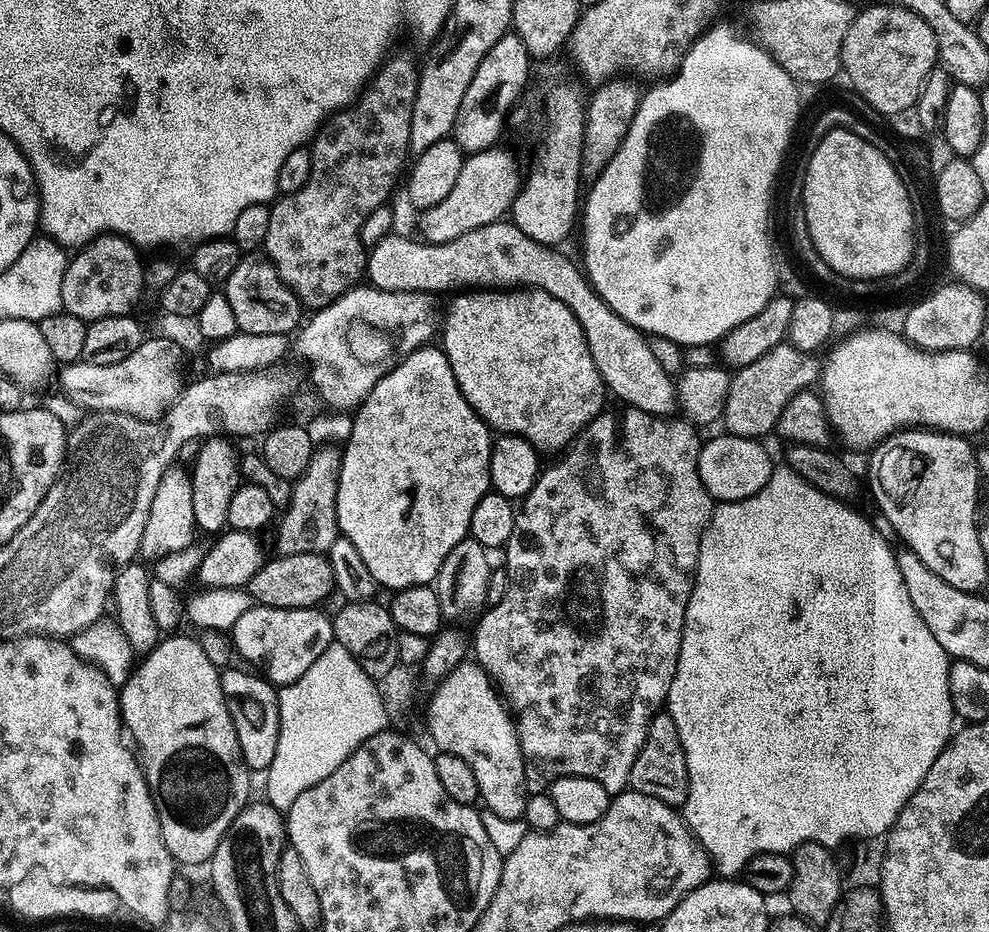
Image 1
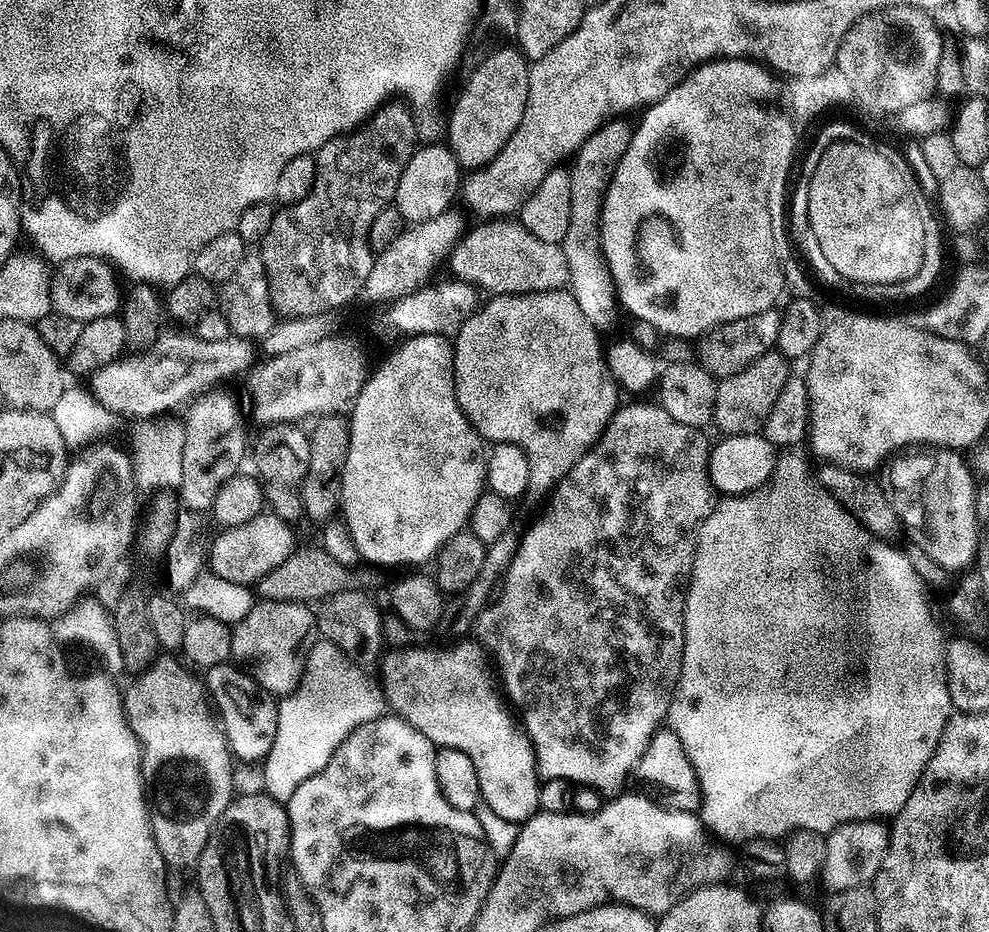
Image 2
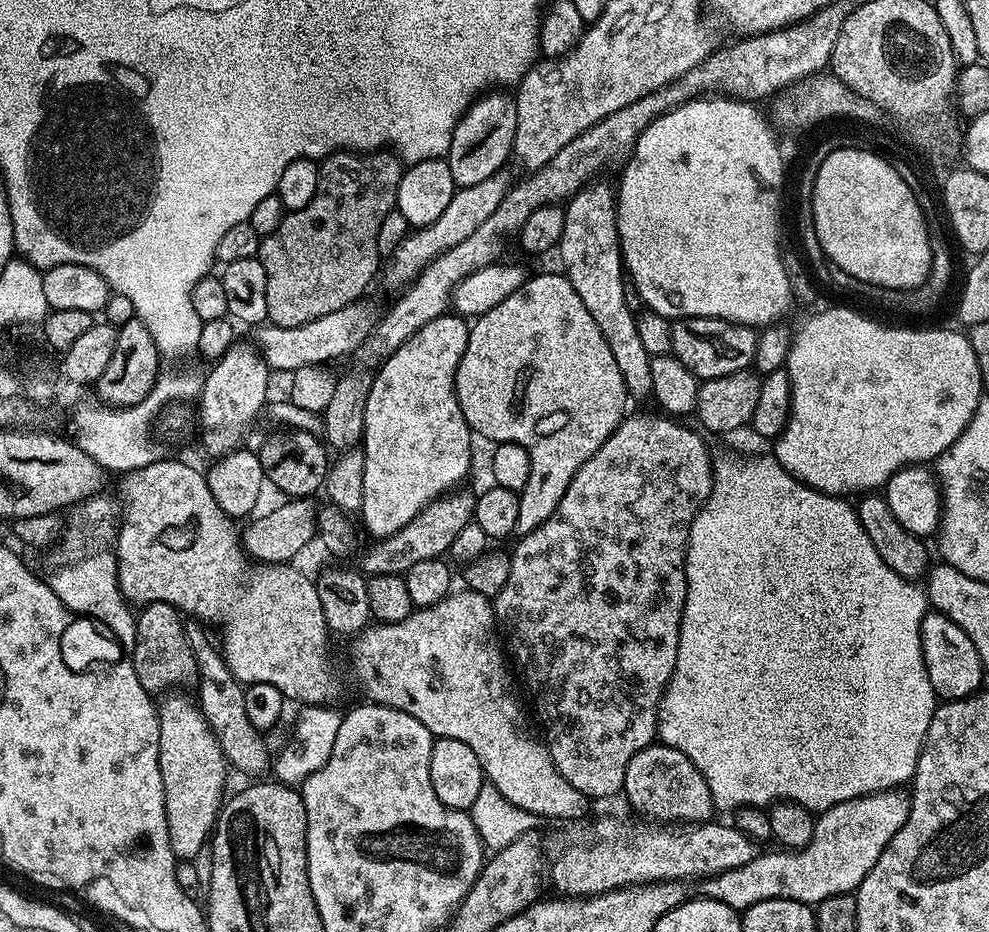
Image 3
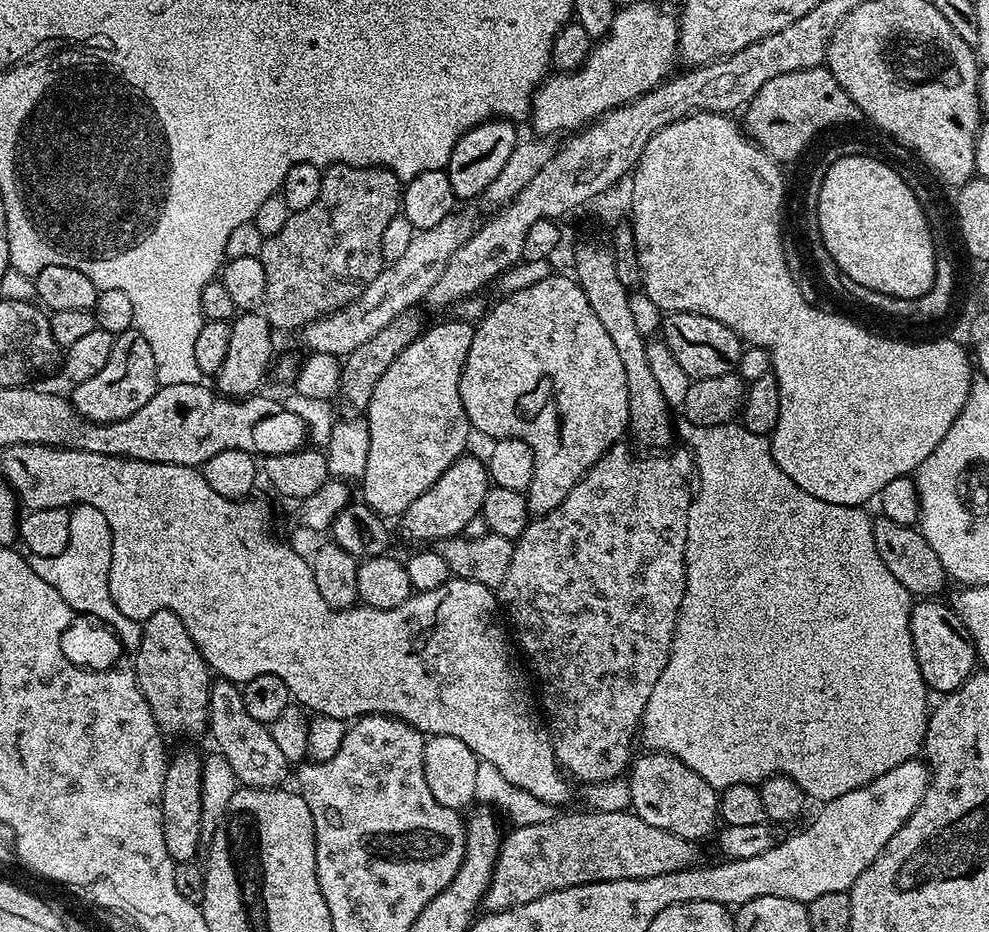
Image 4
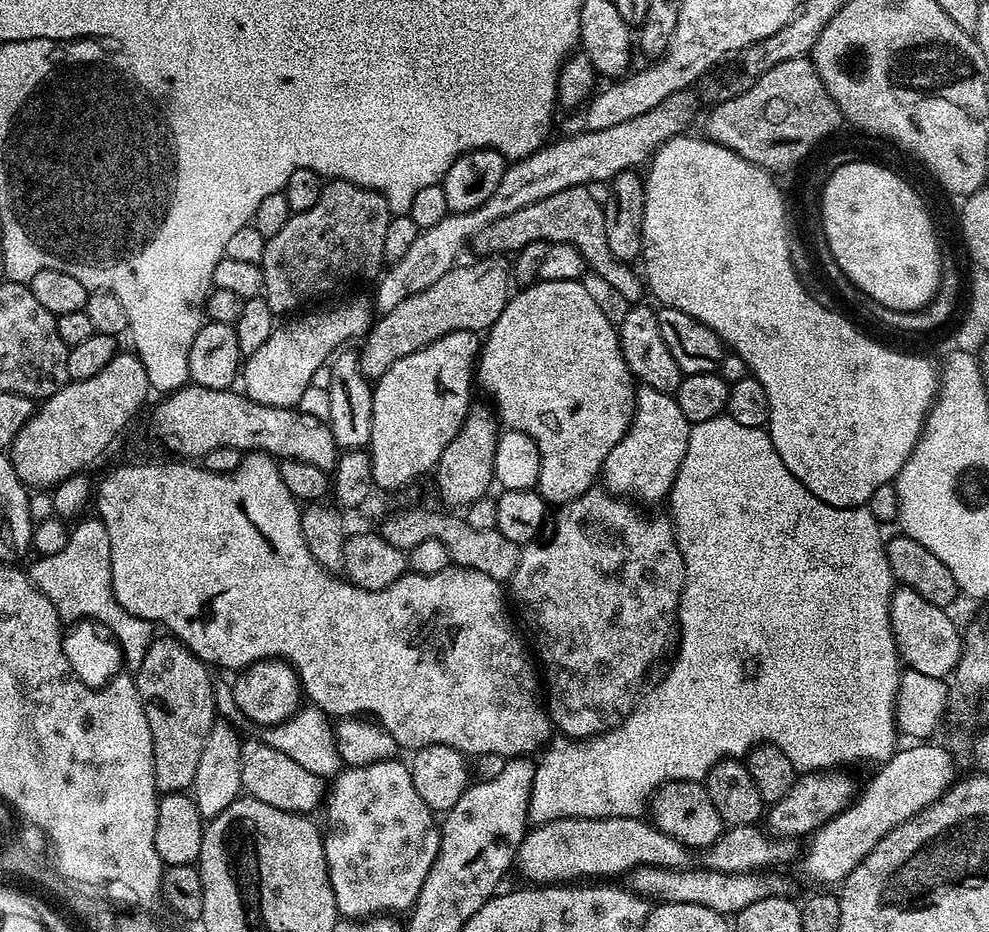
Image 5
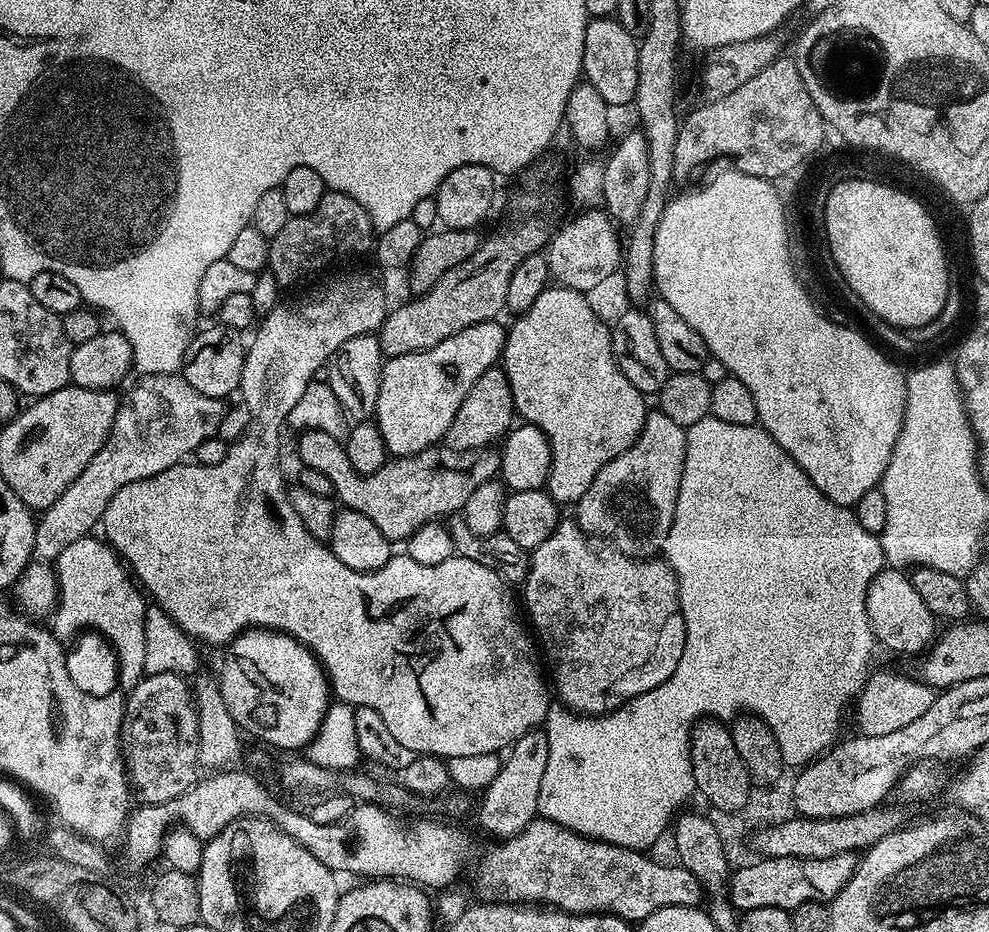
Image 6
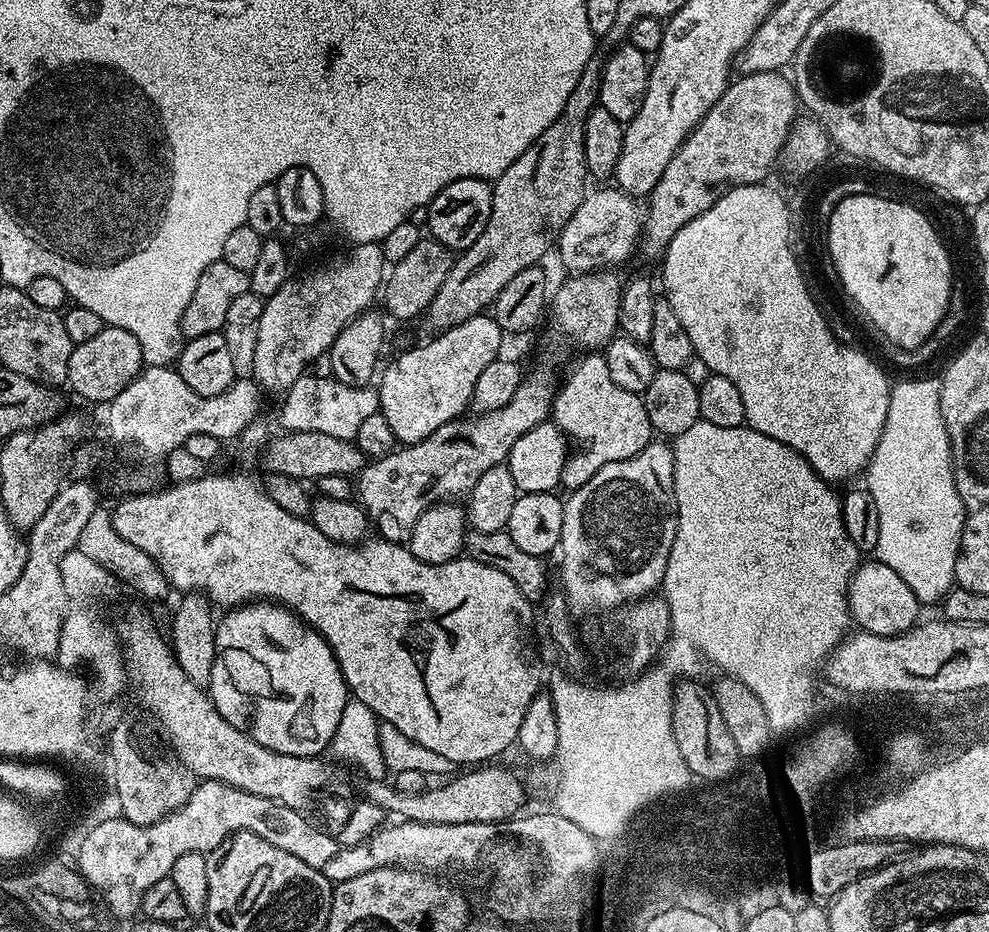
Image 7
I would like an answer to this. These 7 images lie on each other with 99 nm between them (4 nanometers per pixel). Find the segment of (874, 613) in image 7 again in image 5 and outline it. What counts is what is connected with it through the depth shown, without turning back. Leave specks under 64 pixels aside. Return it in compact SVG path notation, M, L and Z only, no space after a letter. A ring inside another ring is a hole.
M900 586L893 591L890 598L892 633L900 659L909 669L940 680L951 677L962 651L962 632L948 615L945 609L926 602L926 598L912 588Z

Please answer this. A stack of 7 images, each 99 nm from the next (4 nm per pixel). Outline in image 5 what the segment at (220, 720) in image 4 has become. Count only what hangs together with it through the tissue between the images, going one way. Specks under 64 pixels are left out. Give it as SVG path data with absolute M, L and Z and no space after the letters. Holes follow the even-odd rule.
M258 738L245 739L240 745L242 754L242 790L254 799L260 800L280 810L296 814L312 814L325 801L328 789L327 781L310 770L305 770L298 762L291 761L286 754Z

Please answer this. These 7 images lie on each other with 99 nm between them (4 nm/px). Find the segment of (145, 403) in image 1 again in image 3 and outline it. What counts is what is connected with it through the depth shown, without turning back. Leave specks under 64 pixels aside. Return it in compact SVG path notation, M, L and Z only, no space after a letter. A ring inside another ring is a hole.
M360 306L343 308L334 314L325 314L323 318L314 318L314 322L306 322L302 326L283 328L277 324L265 323L257 327L256 344L258 355L269 369L286 374L293 374L300 367L327 365L327 360L336 360L347 352L352 352L364 340L368 326L368 316Z

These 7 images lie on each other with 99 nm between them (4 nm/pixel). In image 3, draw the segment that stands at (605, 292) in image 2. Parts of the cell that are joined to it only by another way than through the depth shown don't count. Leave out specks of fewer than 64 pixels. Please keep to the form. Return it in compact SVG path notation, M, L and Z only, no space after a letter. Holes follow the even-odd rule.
M589 182L579 188L563 205L564 225L558 245L560 260L564 263L563 275L568 277L570 286L582 298L590 318L598 322L618 370L622 370L624 385L633 397L647 397L652 390L650 382L650 362L652 357L646 352L638 336L637 317L626 310L624 290L626 273L624 261L620 258L620 239L616 226L616 194L613 185Z

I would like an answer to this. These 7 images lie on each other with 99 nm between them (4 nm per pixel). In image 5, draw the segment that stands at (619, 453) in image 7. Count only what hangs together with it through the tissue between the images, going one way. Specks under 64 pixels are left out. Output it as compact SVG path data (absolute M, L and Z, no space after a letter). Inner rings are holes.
M540 280L537 283L521 287L519 291L520 293L517 296L515 293L509 299L507 306L502 310L502 314L498 314L498 322L494 322L491 328L487 329L480 346L474 380L479 391L481 388L492 399L493 405L491 404L491 407L494 409L499 423L505 429L526 433L538 446L540 473L538 474L535 491L539 492L545 505L559 506L568 504L574 498L586 494L601 479L604 463L610 454L610 450L614 450L614 446L618 446L618 442L622 442L622 438L628 433L632 415L636 413L638 384L632 378L632 371L626 366L626 358L620 349L620 333L613 317L602 312L602 307L598 306L593 298L590 298L590 294L586 292L586 286L583 282L580 280Z

